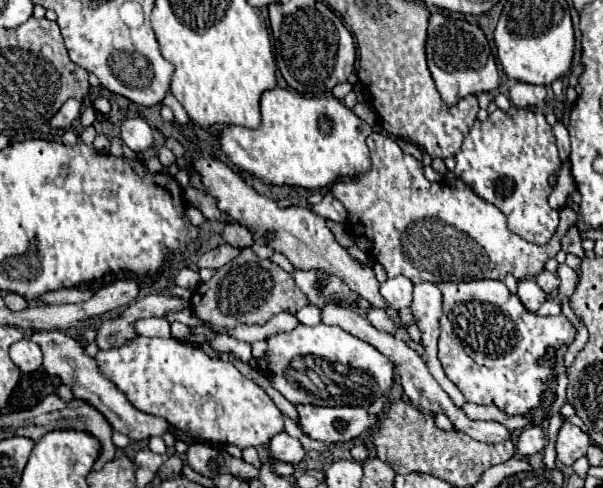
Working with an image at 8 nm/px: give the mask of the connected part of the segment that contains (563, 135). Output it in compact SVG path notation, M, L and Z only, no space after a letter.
M557 122L553 126L553 132L555 132L557 148L559 148L559 160L565 162L569 158L569 134L567 134L567 128L561 122Z

